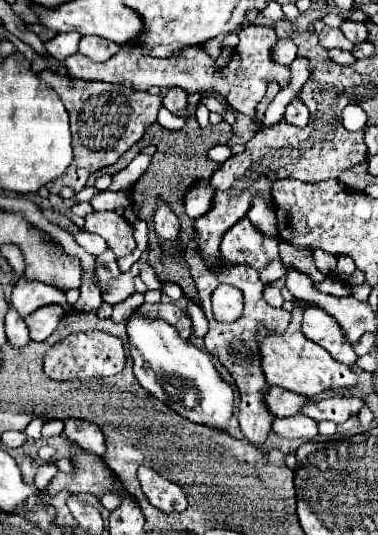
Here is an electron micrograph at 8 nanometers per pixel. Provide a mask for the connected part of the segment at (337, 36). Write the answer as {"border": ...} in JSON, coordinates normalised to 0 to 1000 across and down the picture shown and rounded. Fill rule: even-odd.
{"border":[[[852,52],[852,82],[862,90],[899,90],[899,93],[931,93],[937,82],[926,75],[910,71],[910,64],[894,56],[894,52]],[[873,82],[889,82],[889,86],[873,86]]]}

